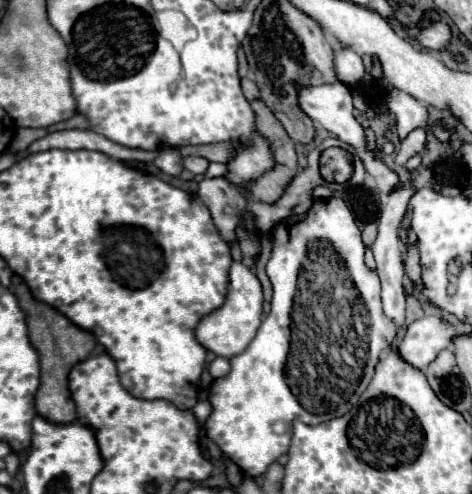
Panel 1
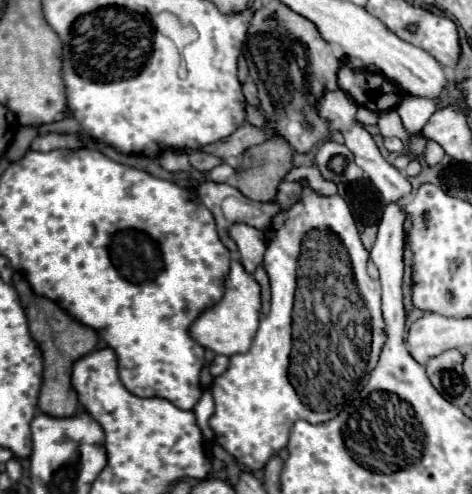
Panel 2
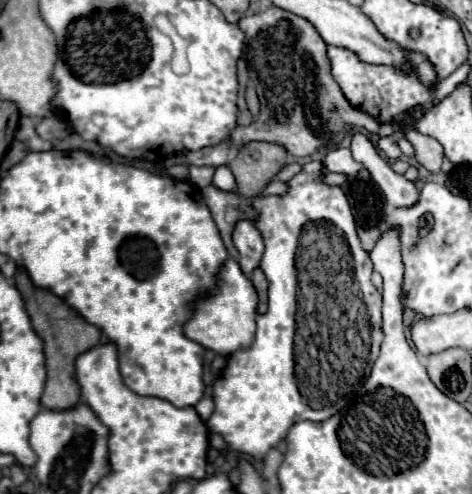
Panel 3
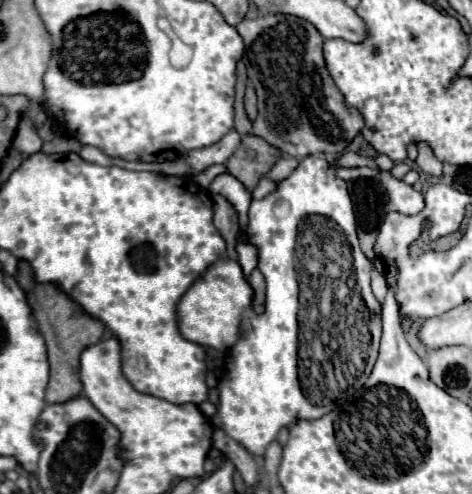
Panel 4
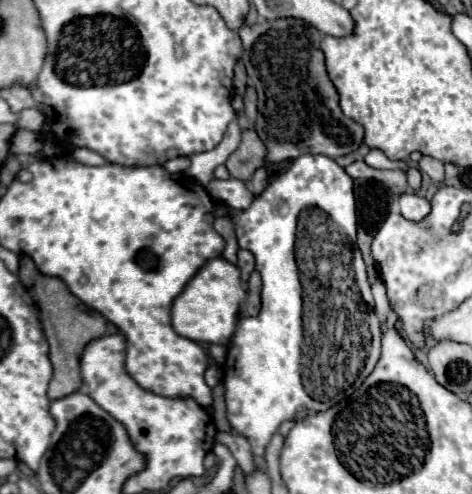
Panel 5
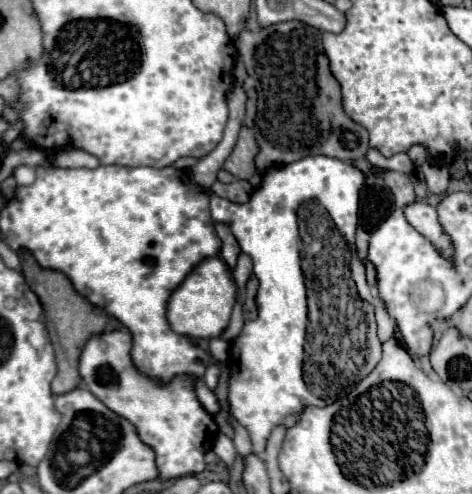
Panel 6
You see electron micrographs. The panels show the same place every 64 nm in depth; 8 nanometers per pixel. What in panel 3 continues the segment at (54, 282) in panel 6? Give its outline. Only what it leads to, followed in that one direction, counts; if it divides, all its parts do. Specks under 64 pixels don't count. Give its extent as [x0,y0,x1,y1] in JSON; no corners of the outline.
[14,268,100,410]

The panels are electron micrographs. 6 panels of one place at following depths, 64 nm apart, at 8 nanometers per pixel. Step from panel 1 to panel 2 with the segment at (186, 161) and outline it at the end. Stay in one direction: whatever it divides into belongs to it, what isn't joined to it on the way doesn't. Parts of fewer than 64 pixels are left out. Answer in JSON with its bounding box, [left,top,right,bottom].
[190,152,222,172]

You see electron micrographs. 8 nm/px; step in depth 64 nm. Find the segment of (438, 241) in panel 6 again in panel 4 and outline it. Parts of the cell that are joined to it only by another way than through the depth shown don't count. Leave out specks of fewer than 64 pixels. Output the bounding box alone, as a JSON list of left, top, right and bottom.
[378,168,424,214]

